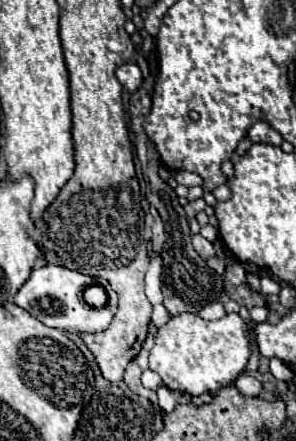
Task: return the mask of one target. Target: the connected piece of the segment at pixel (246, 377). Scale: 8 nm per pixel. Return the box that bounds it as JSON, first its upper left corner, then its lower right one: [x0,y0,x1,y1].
[235,373,261,397]

